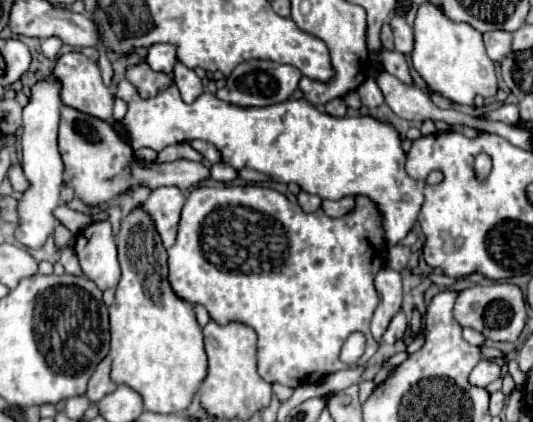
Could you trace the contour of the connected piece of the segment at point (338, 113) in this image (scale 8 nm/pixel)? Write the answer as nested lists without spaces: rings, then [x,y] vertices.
[[[333,99],[333,101],[329,101],[329,103],[325,105],[325,109],[327,109],[327,113],[333,115],[333,117],[345,117],[345,113],[347,113],[347,105],[343,103],[343,99]]]

